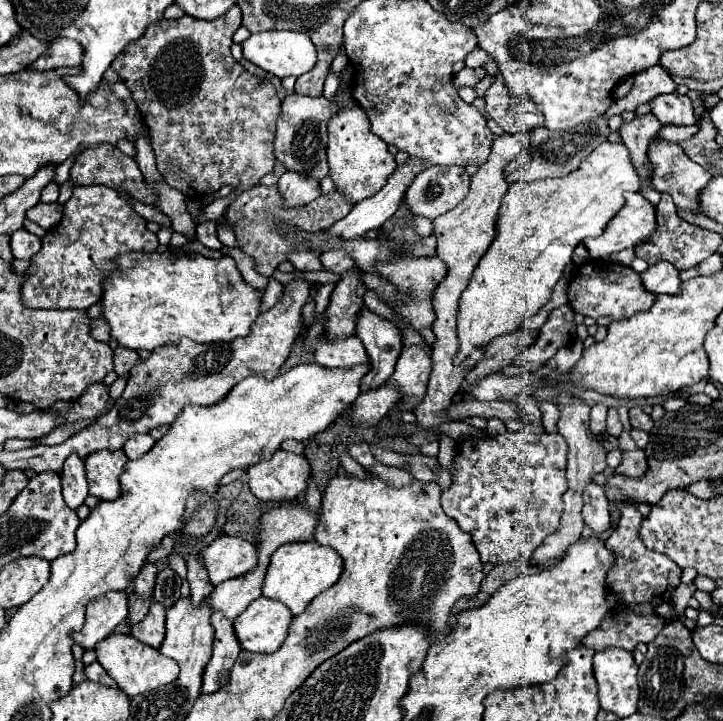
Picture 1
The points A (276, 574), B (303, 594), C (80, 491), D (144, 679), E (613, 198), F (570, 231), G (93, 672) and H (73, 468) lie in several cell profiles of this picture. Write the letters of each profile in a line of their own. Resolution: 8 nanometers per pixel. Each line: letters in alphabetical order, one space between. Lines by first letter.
A B
C H
D
E F
G

